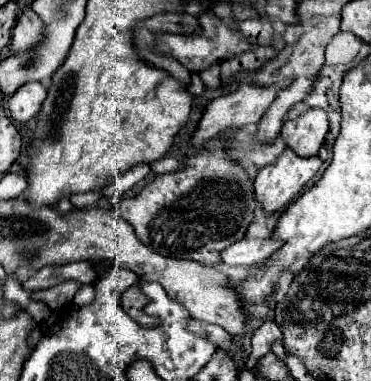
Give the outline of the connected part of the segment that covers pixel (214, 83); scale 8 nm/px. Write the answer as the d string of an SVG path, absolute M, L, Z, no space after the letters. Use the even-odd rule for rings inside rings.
M215 64L213 68L209 68L209 70L201 72L201 80L203 80L205 88L215 90L215 88L219 86L219 64Z

